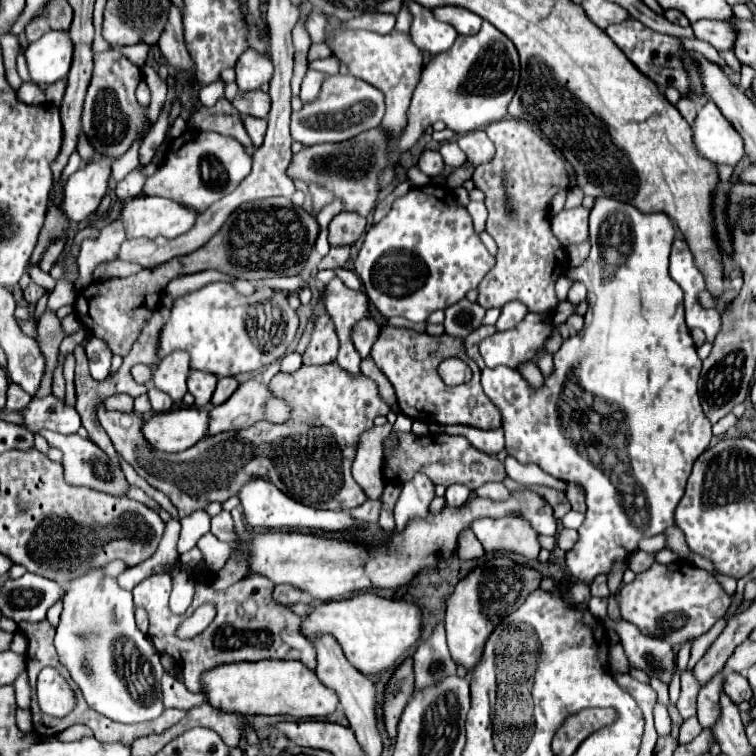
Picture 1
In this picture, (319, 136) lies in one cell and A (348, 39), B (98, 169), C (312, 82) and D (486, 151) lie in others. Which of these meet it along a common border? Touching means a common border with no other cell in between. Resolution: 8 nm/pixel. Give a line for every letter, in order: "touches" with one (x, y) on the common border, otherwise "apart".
A: touches (376, 89)
B: apart
C: touches (317, 95)
D: apart

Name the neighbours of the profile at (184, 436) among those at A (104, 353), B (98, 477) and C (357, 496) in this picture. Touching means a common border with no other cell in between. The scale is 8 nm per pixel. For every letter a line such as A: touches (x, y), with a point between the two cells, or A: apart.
A: apart
B: apart
C: touches (165, 451)

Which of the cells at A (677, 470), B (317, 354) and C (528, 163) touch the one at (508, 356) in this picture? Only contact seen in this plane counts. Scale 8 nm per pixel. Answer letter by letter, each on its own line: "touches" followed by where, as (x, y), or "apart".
A: touches (502, 364)
B: apart
C: touches (539, 313)

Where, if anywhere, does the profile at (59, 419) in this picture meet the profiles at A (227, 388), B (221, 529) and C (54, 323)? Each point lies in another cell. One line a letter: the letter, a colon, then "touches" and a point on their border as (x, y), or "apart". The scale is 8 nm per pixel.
A: apart
B: apart
C: touches (42, 397)

